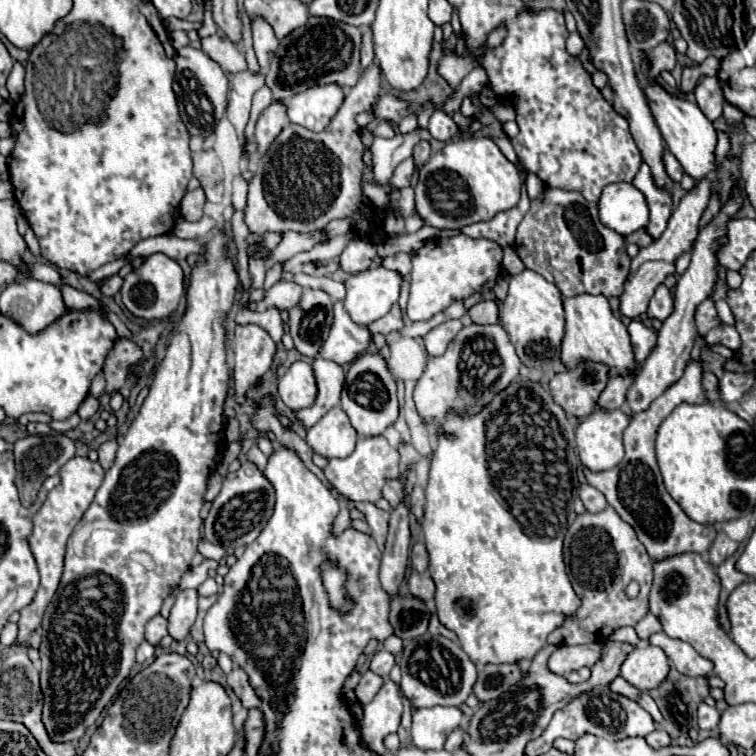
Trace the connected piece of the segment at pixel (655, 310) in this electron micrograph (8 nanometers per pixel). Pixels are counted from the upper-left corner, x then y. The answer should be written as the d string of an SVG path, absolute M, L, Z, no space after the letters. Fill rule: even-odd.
M662 284L658 290L656 290L656 294L654 294L654 298L650 300L650 304L648 304L648 318L650 320L666 320L668 316L670 316L670 312L672 312L672 294L670 294L670 290Z

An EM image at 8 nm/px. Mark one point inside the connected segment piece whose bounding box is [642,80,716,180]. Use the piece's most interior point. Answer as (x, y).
(690, 136)

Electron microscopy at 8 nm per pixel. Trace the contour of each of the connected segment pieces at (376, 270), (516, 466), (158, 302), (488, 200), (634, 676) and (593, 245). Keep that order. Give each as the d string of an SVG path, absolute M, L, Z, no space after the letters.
M372 266L364 272L352 274L346 284L344 308L350 318L368 326L372 320L382 318L398 302L404 276L384 266Z
M528 378L514 380L504 392L480 412L480 416L472 418L460 418L456 414L448 414L448 420L444 422L444 432L452 432L456 438L450 440L444 434L438 436L438 448L432 456L430 464L430 478L426 486L426 506L424 506L424 522L422 522L422 534L424 542L430 554L430 566L428 572L436 584L436 610L440 622L456 632L460 646L468 654L468 658L476 664L516 664L520 660L532 660L546 644L546 638L560 628L566 618L576 614L580 608L580 598L576 596L568 574L564 566L562 556L562 540L566 536L568 526L576 518L574 512L574 498L578 494L578 458L574 452L574 422L566 416L566 412L554 404L550 392L546 386L540 386L538 382L532 382Z
M162 252L150 254L138 268L132 268L132 272L128 272L124 276L120 294L122 294L124 306L134 316L146 318L146 320L168 318L178 308L178 302L184 296L184 272L182 272L180 264L172 258L168 258L166 254L162 254Z
M490 138L454 140L436 152L422 168L416 184L416 210L434 228L462 228L490 220L520 200L520 172Z
M636 646L620 668L620 676L642 692L658 688L670 672L668 656L656 646Z
M546 188L530 204L530 212L518 226L514 250L524 266L554 282L564 298L580 294L602 294L620 298L630 272L630 256L622 252L624 236L604 226L598 218L598 206L584 200L578 192Z

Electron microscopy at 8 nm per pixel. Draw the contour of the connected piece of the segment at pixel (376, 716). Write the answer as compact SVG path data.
M386 680L380 692L370 704L364 706L364 724L362 724L362 744L378 754L384 754L386 748L382 740L386 734L398 730L402 718L402 700L400 690L392 680Z

